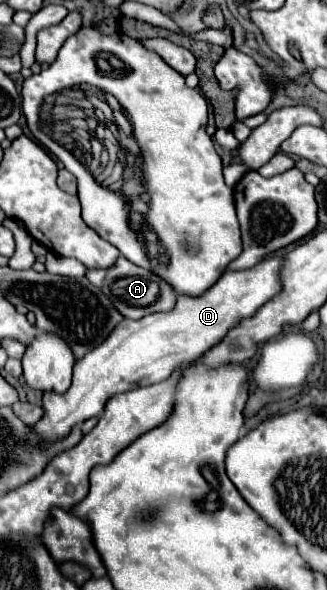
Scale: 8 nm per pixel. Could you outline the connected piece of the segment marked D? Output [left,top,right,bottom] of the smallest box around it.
[32,255,282,443]

